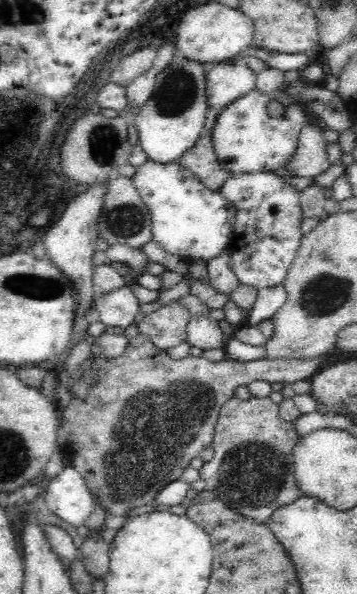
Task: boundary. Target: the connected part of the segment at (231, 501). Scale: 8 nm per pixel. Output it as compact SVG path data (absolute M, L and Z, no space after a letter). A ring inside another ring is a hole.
M235 396L223 404L215 425L215 434L212 442L214 456L203 463L199 469L199 476L206 482L205 488L217 495L227 506L235 512L251 518L257 523L264 523L275 509L295 502L303 496L295 478L294 454L292 450L299 442L299 433L293 422L287 422L280 417L279 403L269 397L251 397L247 400Z

